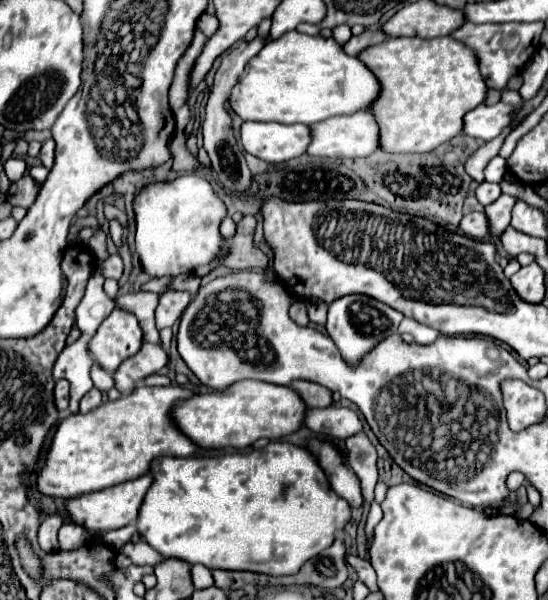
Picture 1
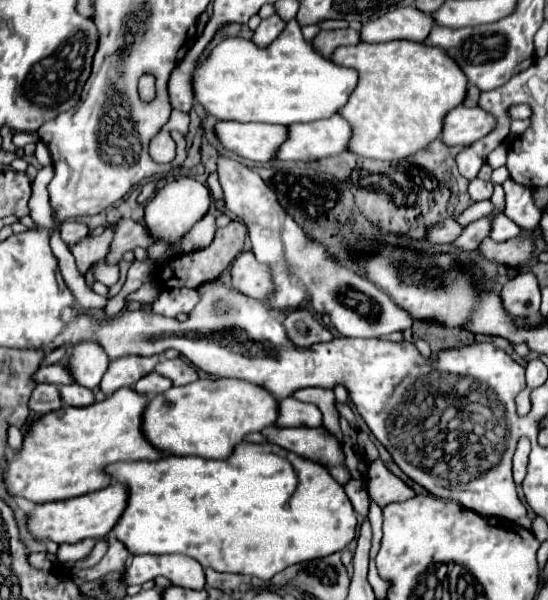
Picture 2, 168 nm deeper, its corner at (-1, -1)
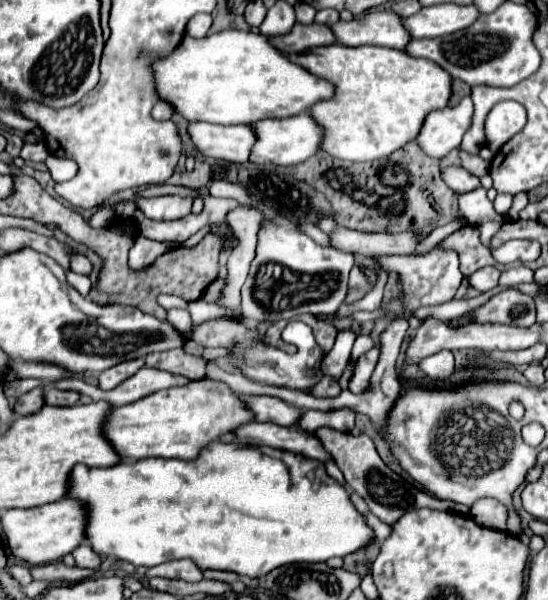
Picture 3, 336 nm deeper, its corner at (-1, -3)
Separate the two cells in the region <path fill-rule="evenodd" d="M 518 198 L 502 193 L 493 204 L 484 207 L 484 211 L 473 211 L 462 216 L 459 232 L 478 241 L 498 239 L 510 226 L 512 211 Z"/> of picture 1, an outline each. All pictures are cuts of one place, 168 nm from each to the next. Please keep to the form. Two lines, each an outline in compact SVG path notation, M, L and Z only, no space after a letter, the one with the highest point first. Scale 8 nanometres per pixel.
M502 193L493 204L484 207L485 214L489 219L491 237L498 239L503 231L510 226L512 221L512 211L518 198Z
M473 211L462 216L459 232L478 241L490 241L491 237L489 219L485 211Z

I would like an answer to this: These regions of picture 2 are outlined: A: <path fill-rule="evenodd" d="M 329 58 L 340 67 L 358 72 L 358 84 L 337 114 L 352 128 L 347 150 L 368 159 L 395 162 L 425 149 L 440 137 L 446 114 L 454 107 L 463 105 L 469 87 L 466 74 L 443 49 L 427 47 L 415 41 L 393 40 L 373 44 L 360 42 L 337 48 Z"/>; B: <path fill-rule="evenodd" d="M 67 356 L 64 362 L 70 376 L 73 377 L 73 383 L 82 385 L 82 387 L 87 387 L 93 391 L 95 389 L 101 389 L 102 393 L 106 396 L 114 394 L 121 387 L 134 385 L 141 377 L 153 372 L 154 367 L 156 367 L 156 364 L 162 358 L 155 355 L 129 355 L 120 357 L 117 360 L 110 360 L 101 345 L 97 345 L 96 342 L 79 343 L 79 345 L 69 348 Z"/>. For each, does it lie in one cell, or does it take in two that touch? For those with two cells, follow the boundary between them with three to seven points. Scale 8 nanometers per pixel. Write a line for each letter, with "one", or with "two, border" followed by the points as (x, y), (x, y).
A: one
B: two, border (110, 360), (105, 372), (101, 376), (98, 388)

